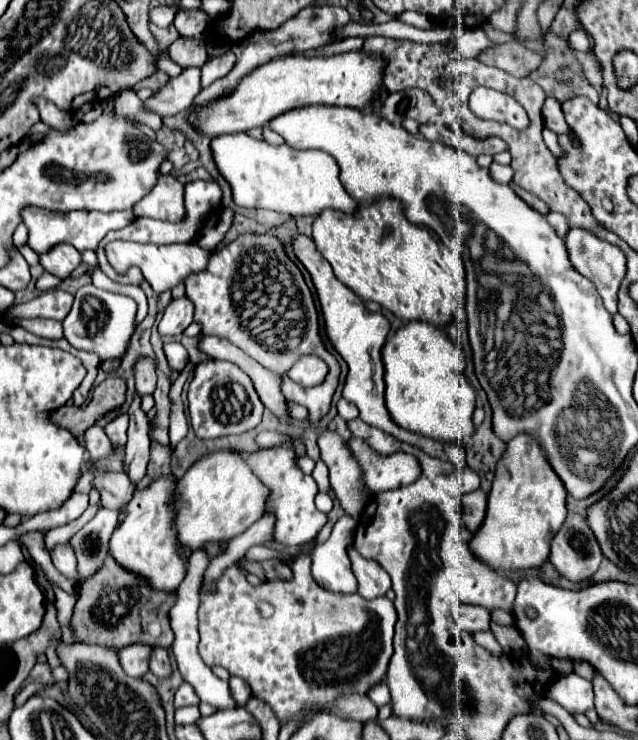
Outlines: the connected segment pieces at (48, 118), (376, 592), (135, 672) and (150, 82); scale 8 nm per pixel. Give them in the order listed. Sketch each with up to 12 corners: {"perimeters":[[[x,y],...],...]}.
{"perimeters":[[[35,99],[41,121],[57,129],[79,123],[73,113],[47,99]],[[355,545],[347,549],[357,591],[365,599],[385,595],[389,573],[365,559]],[[133,643],[121,649],[125,673],[143,677],[153,647]],[[161,71],[139,81],[135,89],[149,87],[157,91],[167,81],[167,75]]]}

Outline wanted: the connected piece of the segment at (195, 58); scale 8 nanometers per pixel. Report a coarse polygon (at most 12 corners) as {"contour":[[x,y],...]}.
{"contour":[[179,37],[169,47],[181,67],[201,67],[207,47],[201,39]]}

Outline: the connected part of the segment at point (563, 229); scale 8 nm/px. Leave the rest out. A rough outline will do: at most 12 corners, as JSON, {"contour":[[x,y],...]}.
{"contour":[[547,213],[549,225],[565,237],[569,231],[567,221],[559,213]]}

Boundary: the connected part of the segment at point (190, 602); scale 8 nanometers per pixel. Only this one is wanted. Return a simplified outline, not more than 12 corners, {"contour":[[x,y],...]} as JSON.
{"contour":[[189,559],[171,609],[173,653],[201,701],[235,709],[229,683],[197,653],[197,589],[211,559]]}

